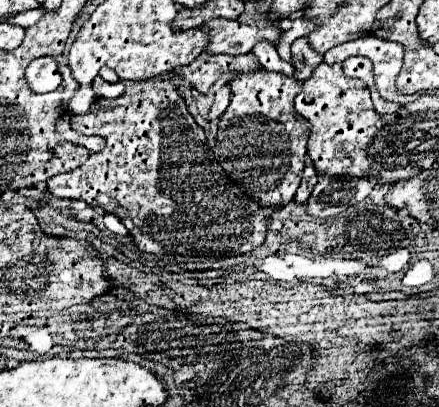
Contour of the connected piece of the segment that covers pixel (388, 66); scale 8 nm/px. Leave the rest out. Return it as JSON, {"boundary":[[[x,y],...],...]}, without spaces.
{"boundary":[[[364,35],[356,41],[348,41],[344,45],[338,45],[334,49],[326,51],[324,61],[328,65],[334,65],[334,63],[342,63],[350,55],[362,55],[374,63],[376,87],[384,99],[396,101],[400,105],[414,101],[416,95],[402,95],[394,87],[394,79],[403,65],[404,45],[402,43],[386,41],[376,35]]]}

